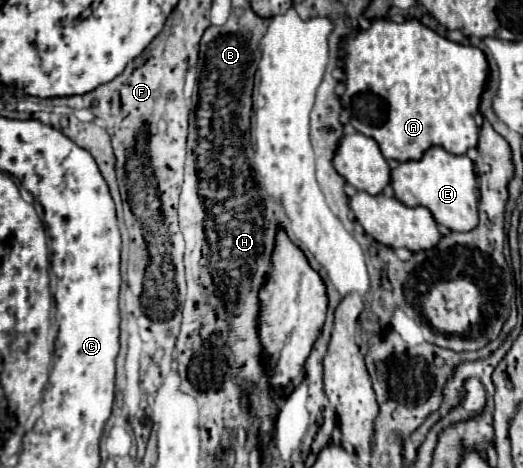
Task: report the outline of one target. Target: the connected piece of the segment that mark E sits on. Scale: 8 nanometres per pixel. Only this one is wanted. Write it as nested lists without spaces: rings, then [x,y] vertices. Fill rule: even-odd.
[[[441,146],[429,148],[421,160],[401,162],[391,172],[395,196],[407,206],[425,206],[441,226],[455,232],[469,232],[479,224],[477,216],[477,174],[475,164],[467,156],[455,156]]]

